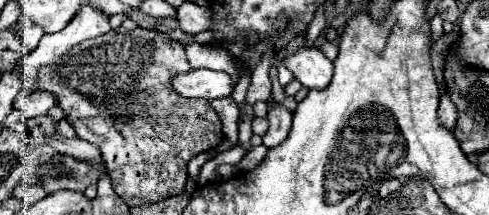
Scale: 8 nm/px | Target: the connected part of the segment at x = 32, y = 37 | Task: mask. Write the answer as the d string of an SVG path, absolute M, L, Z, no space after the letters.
M20 18L20 20L16 22L16 32L20 34L26 52L32 52L32 50L38 46L40 38L44 36L42 28L38 28L38 24L34 26L32 20L26 20L26 18Z

